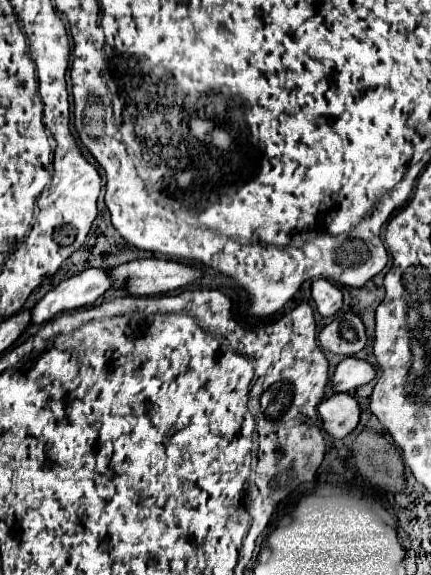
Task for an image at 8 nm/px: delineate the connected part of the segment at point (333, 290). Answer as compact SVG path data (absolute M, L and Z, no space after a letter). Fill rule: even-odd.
M315 279L311 283L311 297L315 301L317 311L323 317L333 317L343 303L341 291L333 283L329 283L327 279Z

